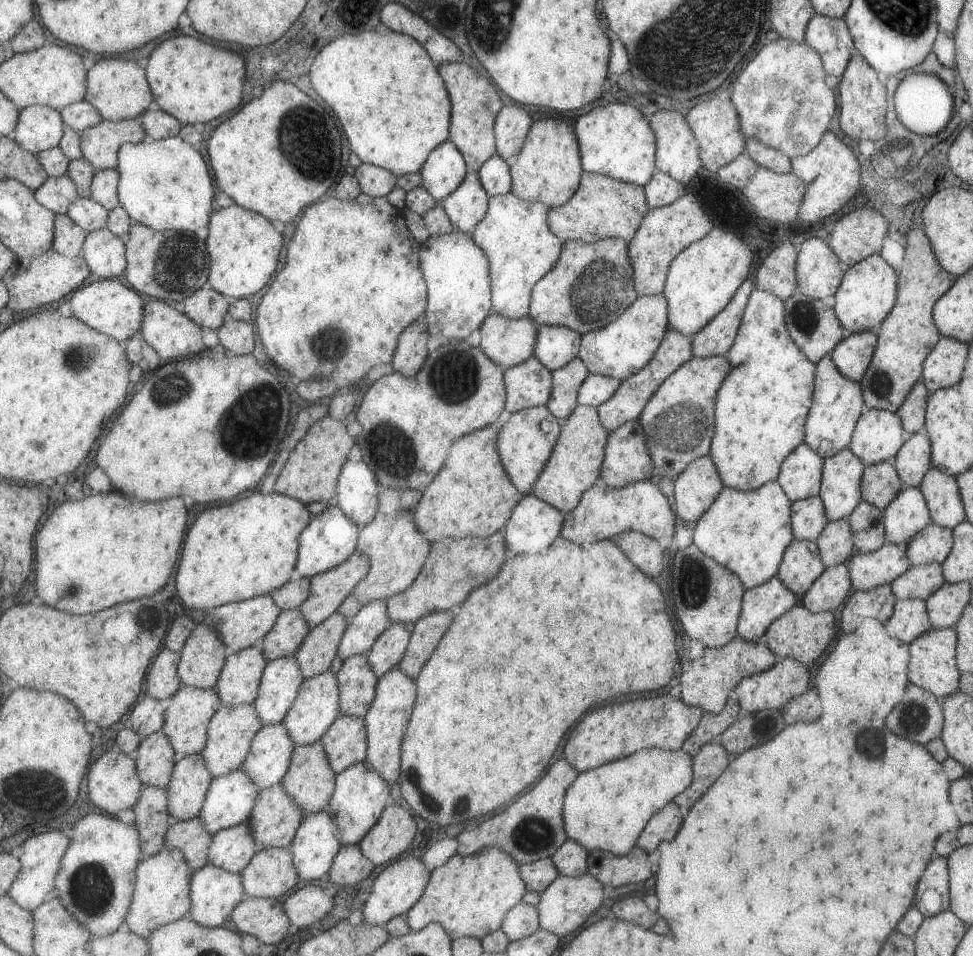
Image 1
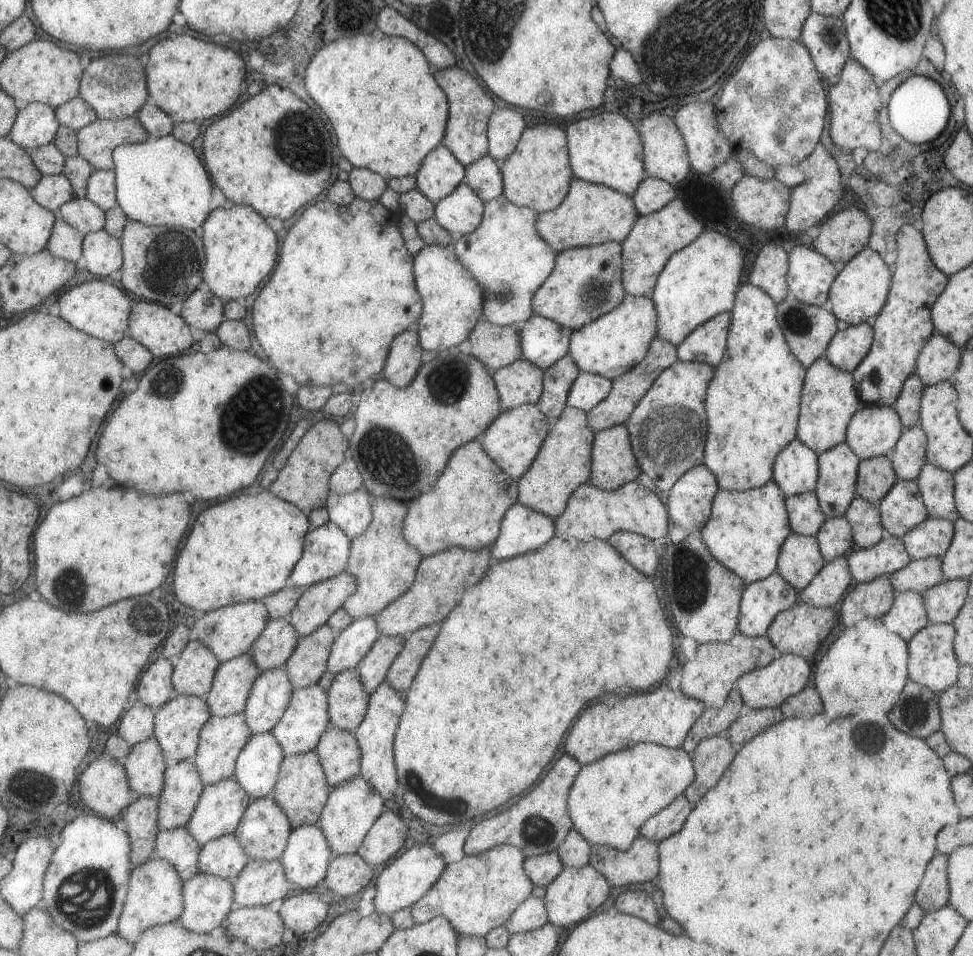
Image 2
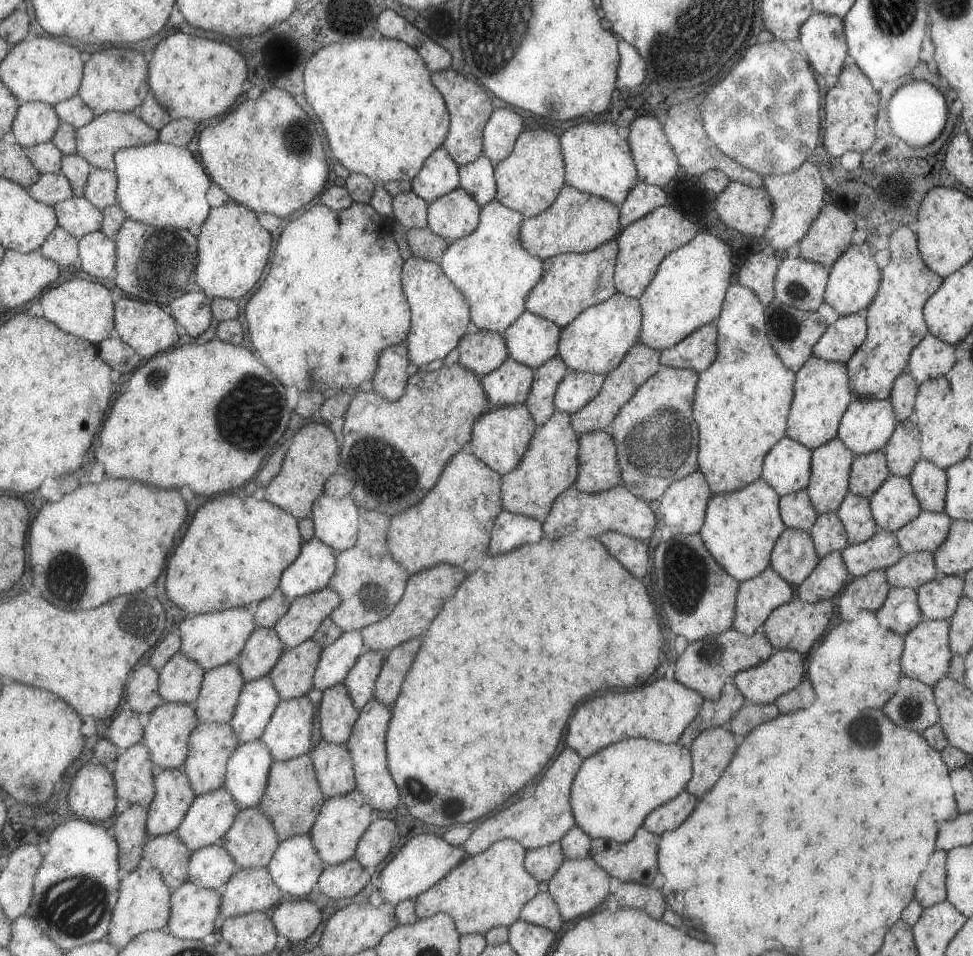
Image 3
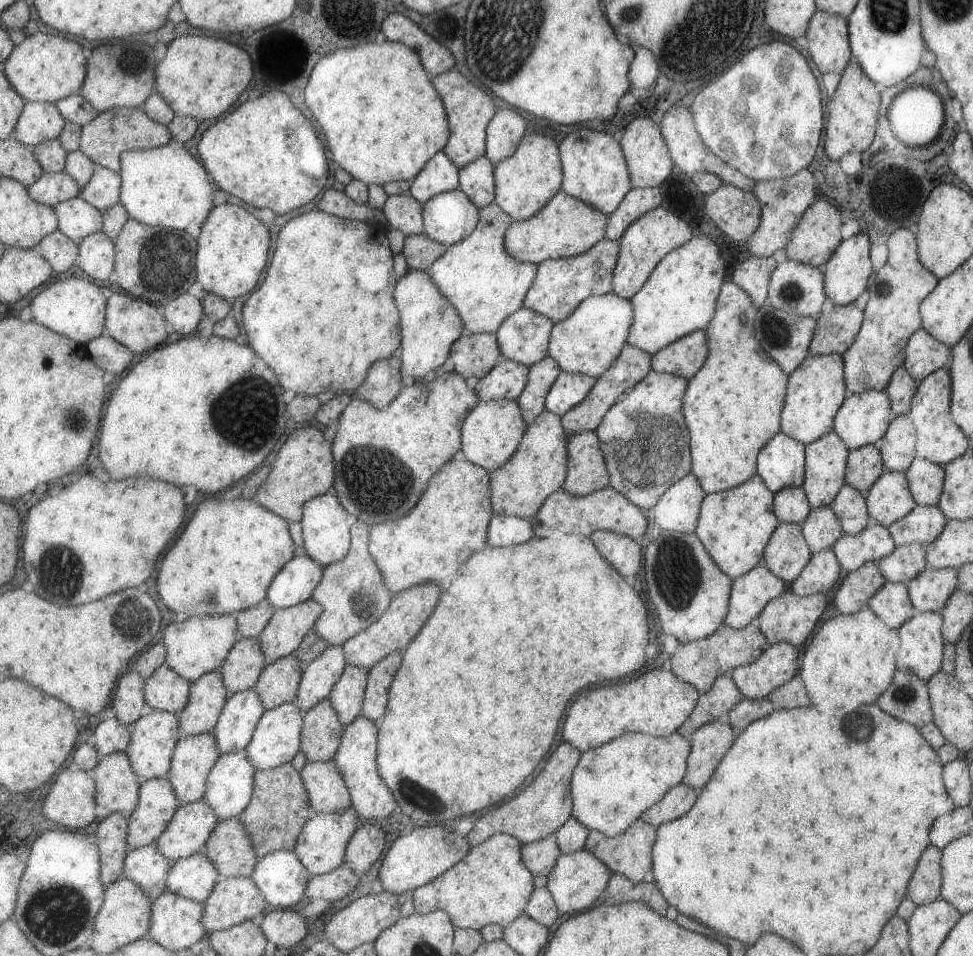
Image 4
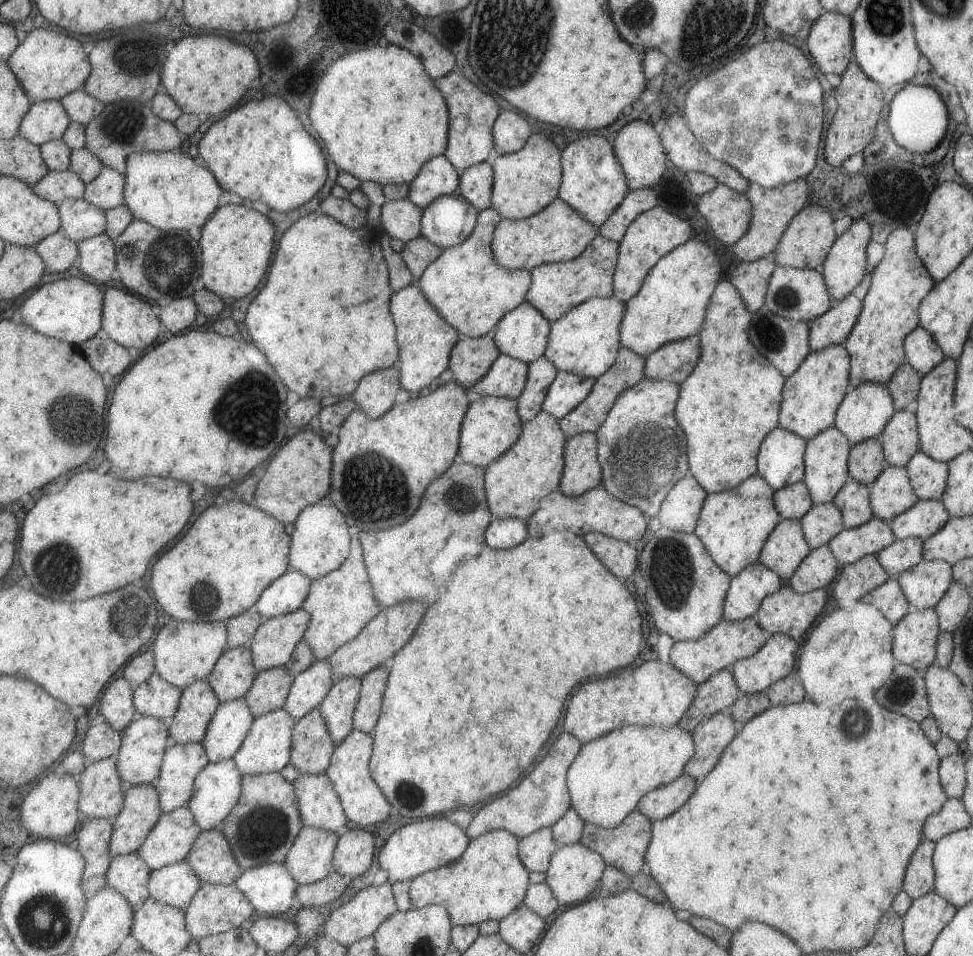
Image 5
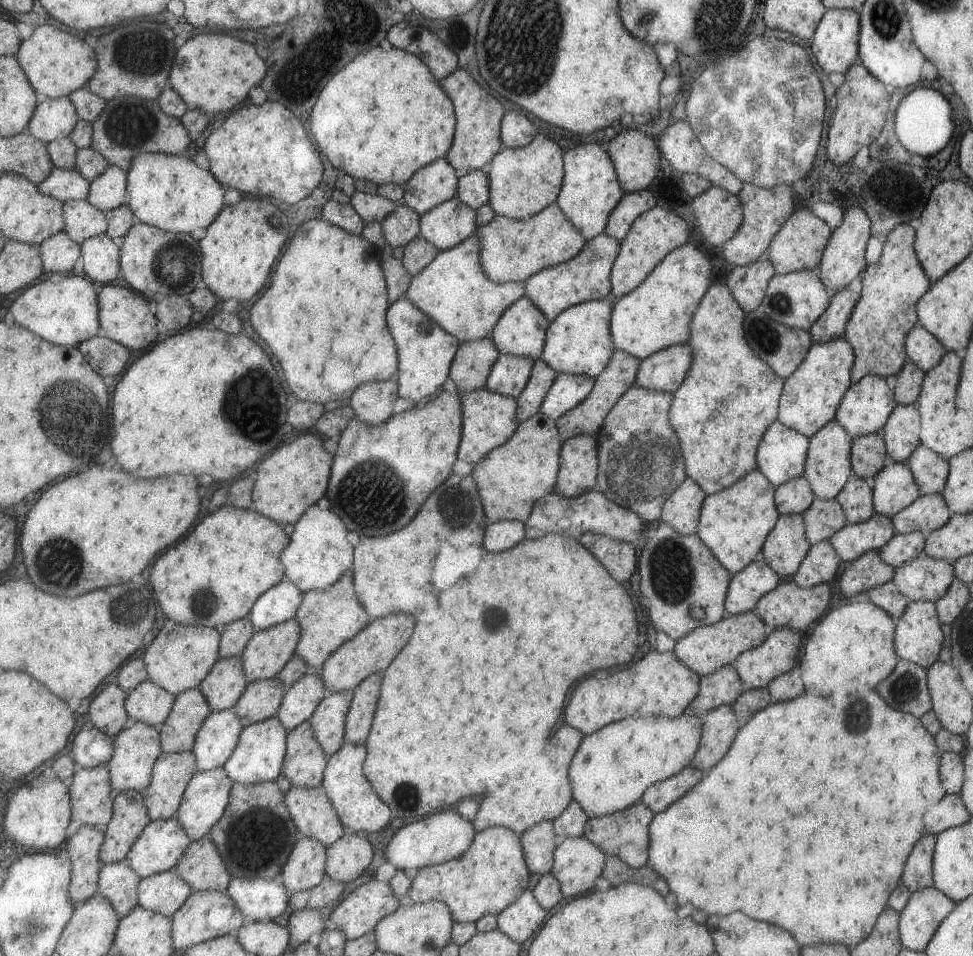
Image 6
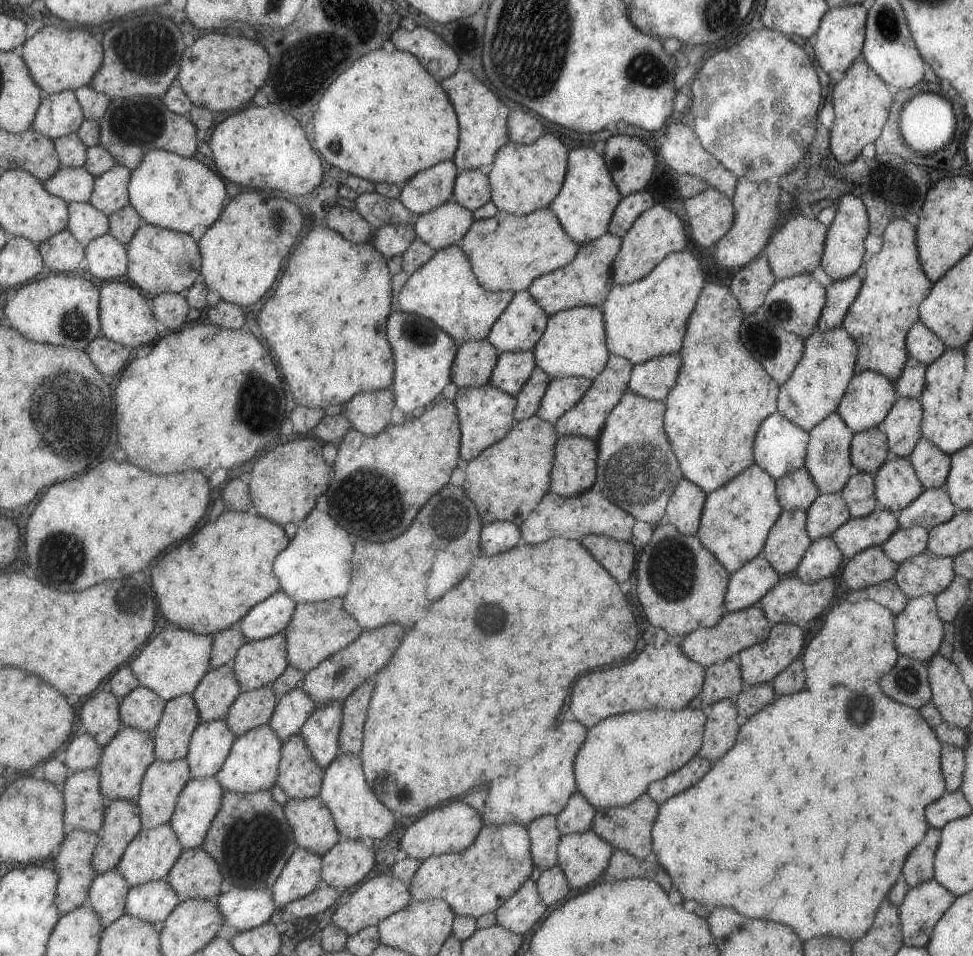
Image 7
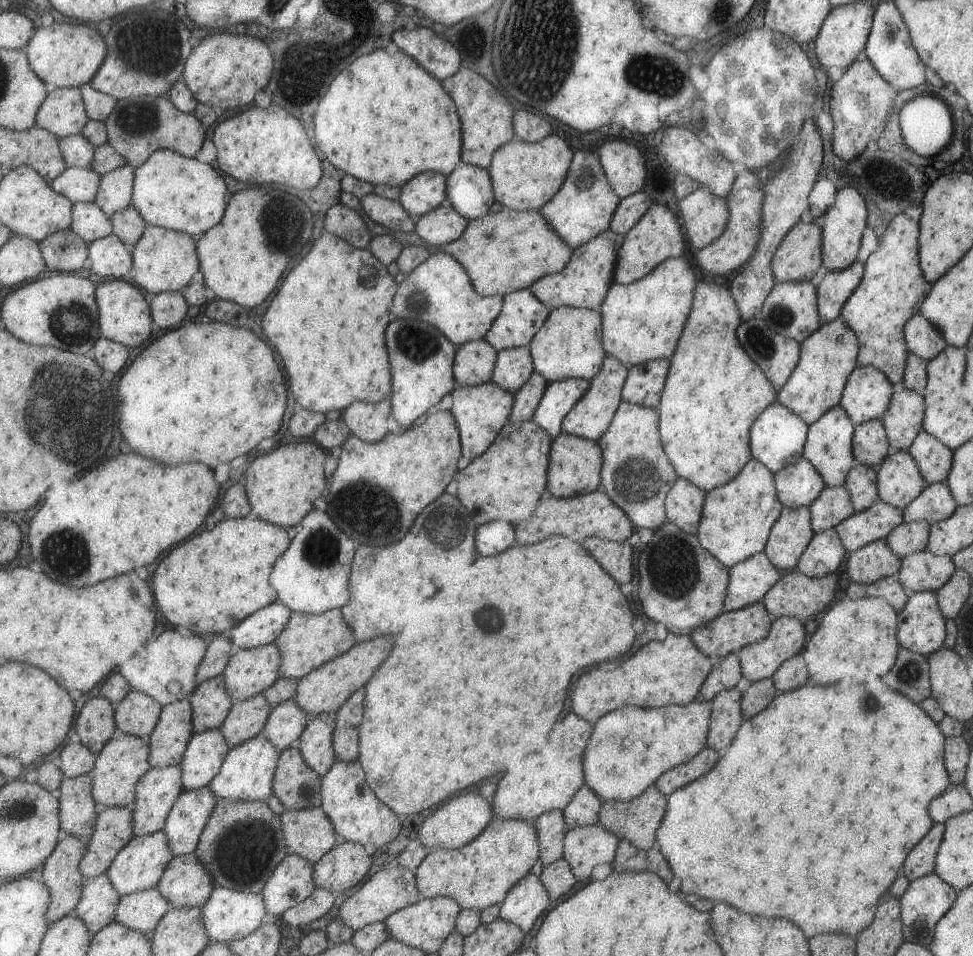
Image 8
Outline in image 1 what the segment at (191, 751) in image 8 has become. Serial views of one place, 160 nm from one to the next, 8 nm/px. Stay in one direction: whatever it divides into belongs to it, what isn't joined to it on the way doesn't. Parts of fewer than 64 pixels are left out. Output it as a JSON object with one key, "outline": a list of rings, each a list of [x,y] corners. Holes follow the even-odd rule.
{"outline":[[[296,654],[269,662],[262,678],[259,698],[254,702],[264,726],[286,719],[305,679],[306,674]]]}

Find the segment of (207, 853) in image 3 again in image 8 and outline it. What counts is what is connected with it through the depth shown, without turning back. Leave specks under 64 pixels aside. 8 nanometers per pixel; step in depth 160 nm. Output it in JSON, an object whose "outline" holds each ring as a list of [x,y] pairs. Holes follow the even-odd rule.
{"outline":[[[155,887],[125,895],[119,903],[116,920],[136,931],[152,935],[161,919],[175,908]]]}

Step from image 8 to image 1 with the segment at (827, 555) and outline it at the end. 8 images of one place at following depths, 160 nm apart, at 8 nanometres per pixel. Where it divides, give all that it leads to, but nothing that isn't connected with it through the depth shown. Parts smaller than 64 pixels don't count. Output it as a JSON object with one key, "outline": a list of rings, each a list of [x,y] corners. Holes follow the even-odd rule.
{"outline":[[[846,563],[827,567],[807,589],[801,598],[801,604],[812,613],[825,611],[832,613],[841,602],[846,600],[851,585]]]}

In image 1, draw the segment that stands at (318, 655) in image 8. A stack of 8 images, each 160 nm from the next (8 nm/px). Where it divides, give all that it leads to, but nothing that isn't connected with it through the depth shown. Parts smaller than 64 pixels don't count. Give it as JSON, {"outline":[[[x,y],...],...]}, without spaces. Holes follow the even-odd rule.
{"outline":[[[381,487],[378,515],[361,529],[357,550],[367,553],[372,562],[369,574],[354,590],[363,606],[374,600],[388,600],[411,588],[422,574],[422,568],[429,559],[431,542],[416,523],[415,508],[419,506],[421,496],[423,494],[419,490]]]}

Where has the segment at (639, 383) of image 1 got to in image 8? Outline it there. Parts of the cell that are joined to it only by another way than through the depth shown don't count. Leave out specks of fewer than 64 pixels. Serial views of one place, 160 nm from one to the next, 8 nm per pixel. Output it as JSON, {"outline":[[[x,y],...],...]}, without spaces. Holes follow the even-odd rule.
{"outline":[[[605,355],[597,375],[591,378],[590,388],[563,417],[561,432],[597,441],[608,427],[612,414],[622,401],[620,392],[626,379],[627,366],[611,355]]]}

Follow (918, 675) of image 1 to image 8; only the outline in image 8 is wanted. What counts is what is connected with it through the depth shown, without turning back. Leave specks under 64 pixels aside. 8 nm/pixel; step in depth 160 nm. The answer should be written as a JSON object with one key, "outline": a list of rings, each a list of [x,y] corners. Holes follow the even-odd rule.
{"outline":[[[933,591],[910,592],[904,607],[897,613],[895,636],[900,647],[909,652],[927,656],[942,647],[946,628],[945,618],[939,610],[936,593]]]}

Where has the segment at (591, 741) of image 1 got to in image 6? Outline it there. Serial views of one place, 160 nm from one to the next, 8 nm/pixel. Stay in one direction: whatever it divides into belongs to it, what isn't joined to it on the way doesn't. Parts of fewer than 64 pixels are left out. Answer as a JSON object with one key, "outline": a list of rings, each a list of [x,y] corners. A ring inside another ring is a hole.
{"outline":[[[651,648],[639,662],[625,670],[603,674],[603,678],[585,678],[573,690],[573,696],[563,712],[563,720],[585,736],[609,722],[633,716],[677,718],[697,696],[699,679],[700,676],[689,670],[672,652],[658,653]]]}

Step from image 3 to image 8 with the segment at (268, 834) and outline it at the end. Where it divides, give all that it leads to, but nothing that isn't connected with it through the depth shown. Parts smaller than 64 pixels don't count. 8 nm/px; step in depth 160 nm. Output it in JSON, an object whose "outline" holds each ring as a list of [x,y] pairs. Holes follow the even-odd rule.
{"outline":[[[191,853],[174,856],[158,887],[175,908],[203,909],[214,894],[217,884],[202,860]]]}

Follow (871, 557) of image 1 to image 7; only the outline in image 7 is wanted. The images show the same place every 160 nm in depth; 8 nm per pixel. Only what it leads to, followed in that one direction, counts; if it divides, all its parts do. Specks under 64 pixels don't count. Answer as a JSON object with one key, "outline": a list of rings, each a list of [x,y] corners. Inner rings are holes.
{"outline":[[[876,507],[867,516],[854,519],[851,516],[831,535],[837,548],[845,558],[854,557],[859,551],[872,546],[880,546],[897,529],[896,514]]]}

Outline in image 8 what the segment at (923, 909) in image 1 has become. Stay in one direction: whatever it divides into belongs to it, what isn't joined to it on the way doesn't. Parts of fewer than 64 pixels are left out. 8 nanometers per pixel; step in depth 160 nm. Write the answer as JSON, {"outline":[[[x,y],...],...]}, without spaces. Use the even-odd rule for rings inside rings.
{"outline":[[[933,823],[927,834],[919,839],[919,842],[915,844],[915,848],[909,851],[900,870],[908,881],[934,872],[936,852],[940,847],[943,833],[944,824]]]}

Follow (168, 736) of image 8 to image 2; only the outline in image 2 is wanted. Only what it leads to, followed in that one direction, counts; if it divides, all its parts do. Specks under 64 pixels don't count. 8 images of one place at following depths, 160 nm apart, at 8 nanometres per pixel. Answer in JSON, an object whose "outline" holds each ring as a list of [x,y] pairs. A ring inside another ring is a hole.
{"outline":[[[251,652],[222,663],[207,702],[216,717],[245,713],[262,671]]]}

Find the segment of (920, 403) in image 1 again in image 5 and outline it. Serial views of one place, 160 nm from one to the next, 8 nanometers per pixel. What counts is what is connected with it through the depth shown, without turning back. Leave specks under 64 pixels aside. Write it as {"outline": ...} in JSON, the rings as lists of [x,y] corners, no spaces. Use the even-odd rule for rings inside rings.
{"outline":[[[906,362],[893,371],[891,378],[884,385],[892,396],[895,411],[913,408],[920,380],[920,374]]]}

